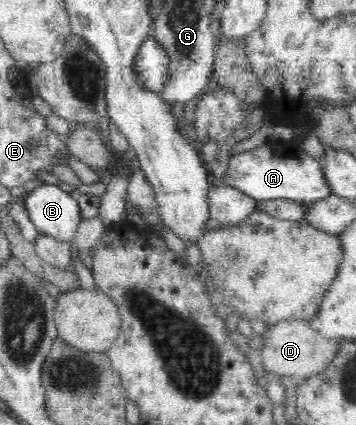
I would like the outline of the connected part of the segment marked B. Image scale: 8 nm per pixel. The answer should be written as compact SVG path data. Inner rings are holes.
M42 184L35 188L30 194L21 199L27 208L30 220L34 223L39 234L54 237L59 241L71 242L81 224L82 217L77 196L66 193L58 185Z

